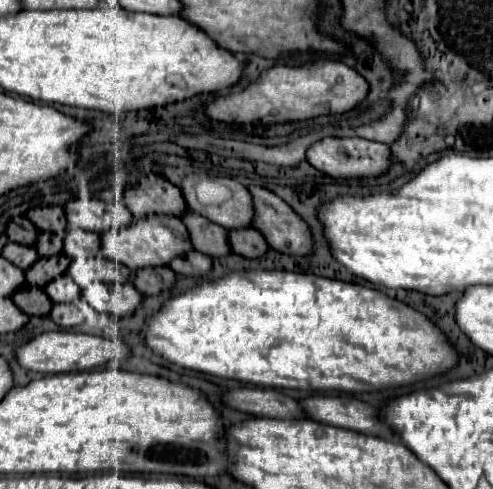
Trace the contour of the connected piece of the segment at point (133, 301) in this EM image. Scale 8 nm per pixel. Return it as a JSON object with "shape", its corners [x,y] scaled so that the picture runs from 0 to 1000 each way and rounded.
{"shape":[[[270,583],[229,591],[217,599],[213,644],[229,644],[237,652],[249,652],[249,648],[274,640],[286,628],[286,616],[290,616],[290,607]]]}

